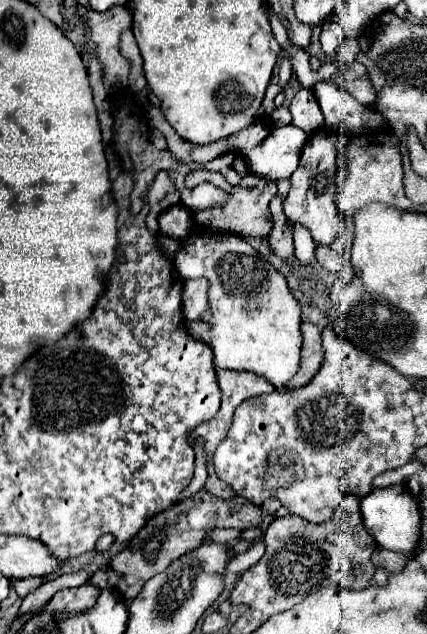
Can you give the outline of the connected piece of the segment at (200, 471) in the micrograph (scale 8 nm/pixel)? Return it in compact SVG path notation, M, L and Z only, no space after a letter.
M199 440L193 447L195 452L195 472L193 480L190 482L189 486L182 492L178 502L185 500L197 493L201 488L204 487L205 481L207 479L207 461L205 458L204 444Z

